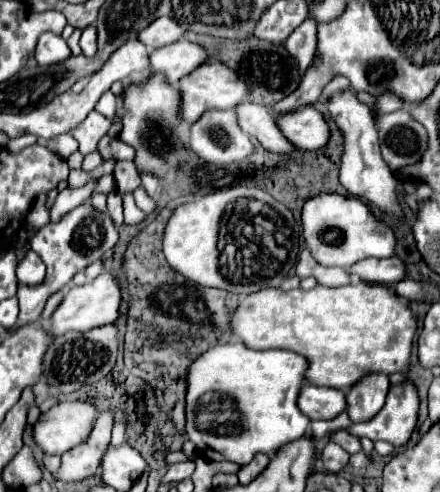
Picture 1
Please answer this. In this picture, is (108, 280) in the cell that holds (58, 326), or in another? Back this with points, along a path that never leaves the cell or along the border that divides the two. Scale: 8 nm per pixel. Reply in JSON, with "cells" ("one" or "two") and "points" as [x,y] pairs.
{"cells":"one","points":[[73,321]]}

